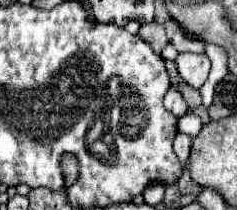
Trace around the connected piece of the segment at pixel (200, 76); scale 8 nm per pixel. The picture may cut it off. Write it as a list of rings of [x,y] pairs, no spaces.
[[[191,52],[179,54],[175,64],[179,68],[181,78],[193,88],[201,88],[205,84],[209,76],[209,68],[211,68],[211,62],[205,54],[191,54]]]

